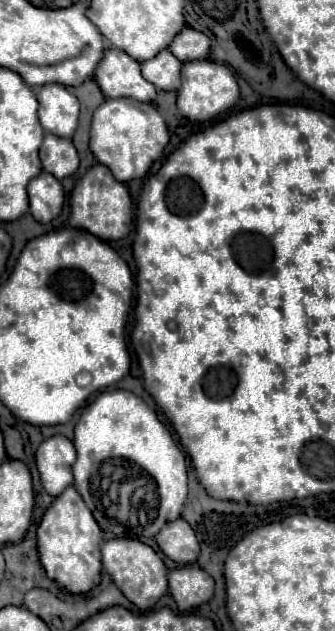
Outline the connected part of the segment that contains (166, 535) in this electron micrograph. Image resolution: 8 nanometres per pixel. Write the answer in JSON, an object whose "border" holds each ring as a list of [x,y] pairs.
{"border":[[[183,517],[163,525],[155,541],[161,547],[161,551],[177,563],[195,563],[199,557],[197,535]]]}

